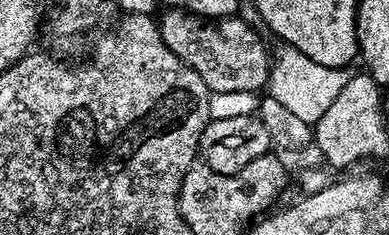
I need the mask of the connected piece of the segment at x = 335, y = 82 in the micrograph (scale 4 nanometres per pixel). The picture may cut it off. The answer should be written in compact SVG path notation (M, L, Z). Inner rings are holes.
M284 46L280 50L277 56L275 53L269 69L268 94L303 122L315 125L350 81L353 69L348 66L336 69L317 64L305 53L298 52L292 47Z

